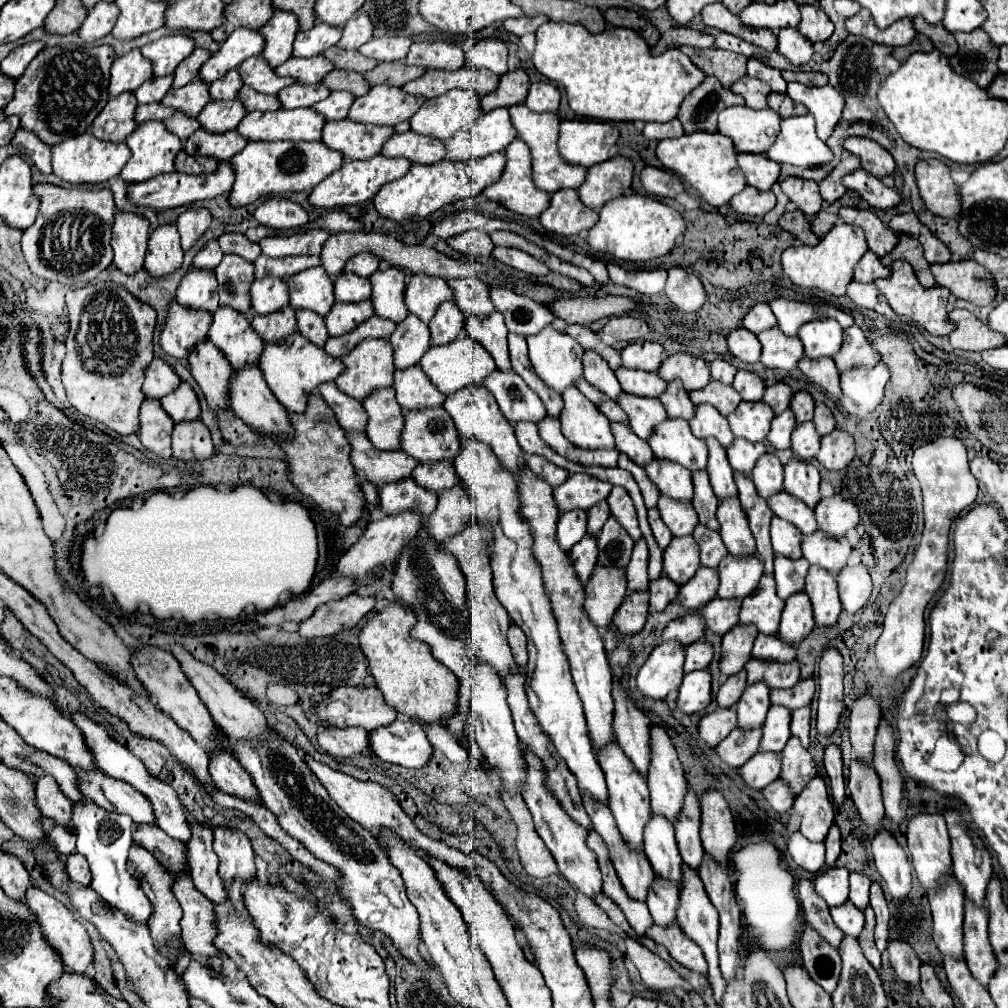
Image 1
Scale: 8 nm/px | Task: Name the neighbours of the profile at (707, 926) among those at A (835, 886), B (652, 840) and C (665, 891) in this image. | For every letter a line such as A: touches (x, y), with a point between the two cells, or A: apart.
A: apart
B: touches (681, 874)
C: touches (678, 903)

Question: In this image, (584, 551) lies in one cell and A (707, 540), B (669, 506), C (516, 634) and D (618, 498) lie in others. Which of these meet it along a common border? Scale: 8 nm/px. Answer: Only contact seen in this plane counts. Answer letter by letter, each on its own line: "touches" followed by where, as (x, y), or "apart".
A: apart
B: apart
C: apart
D: apart

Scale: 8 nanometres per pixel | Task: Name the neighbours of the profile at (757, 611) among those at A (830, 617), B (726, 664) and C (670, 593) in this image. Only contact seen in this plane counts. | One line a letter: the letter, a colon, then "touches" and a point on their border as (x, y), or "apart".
A: apart
B: touches (750, 624)
C: apart

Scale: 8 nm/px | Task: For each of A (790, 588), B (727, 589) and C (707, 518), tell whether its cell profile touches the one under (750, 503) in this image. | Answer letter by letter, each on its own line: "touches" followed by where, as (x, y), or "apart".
A: touches (772, 565)
B: touches (762, 560)
C: apart

